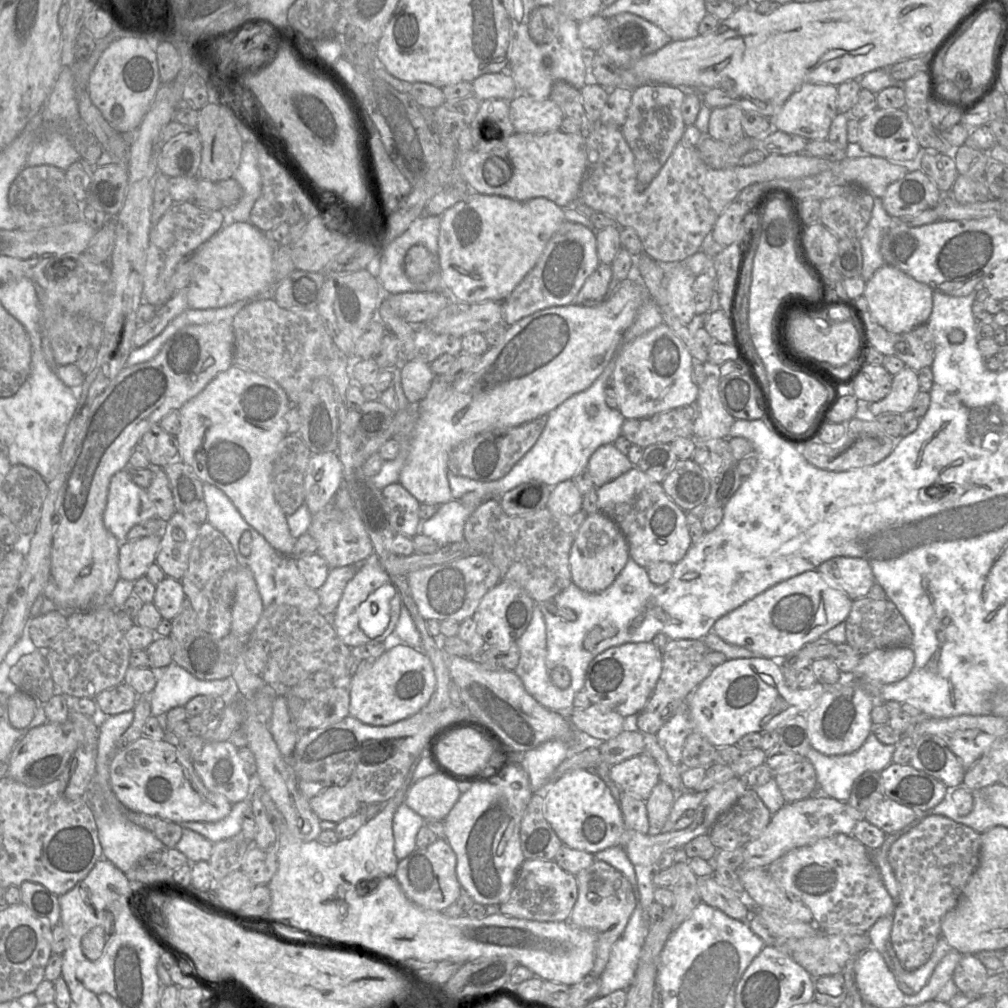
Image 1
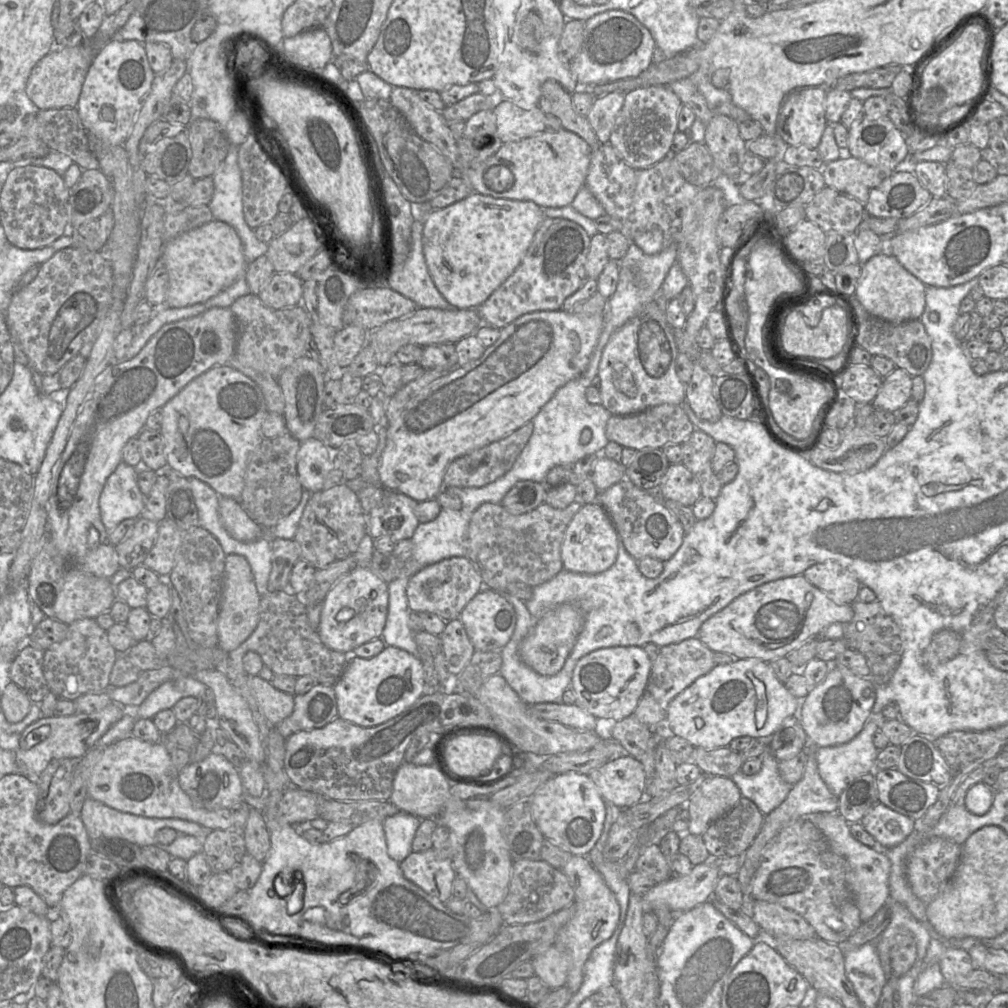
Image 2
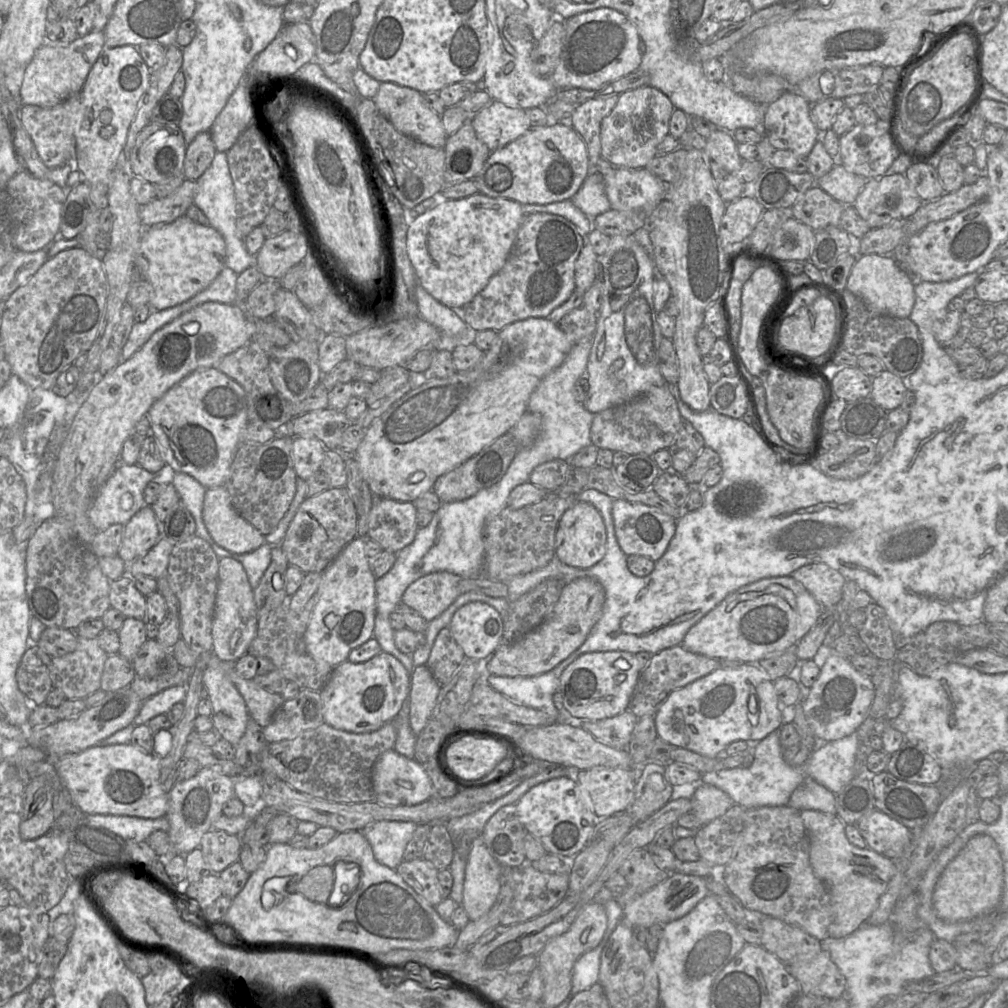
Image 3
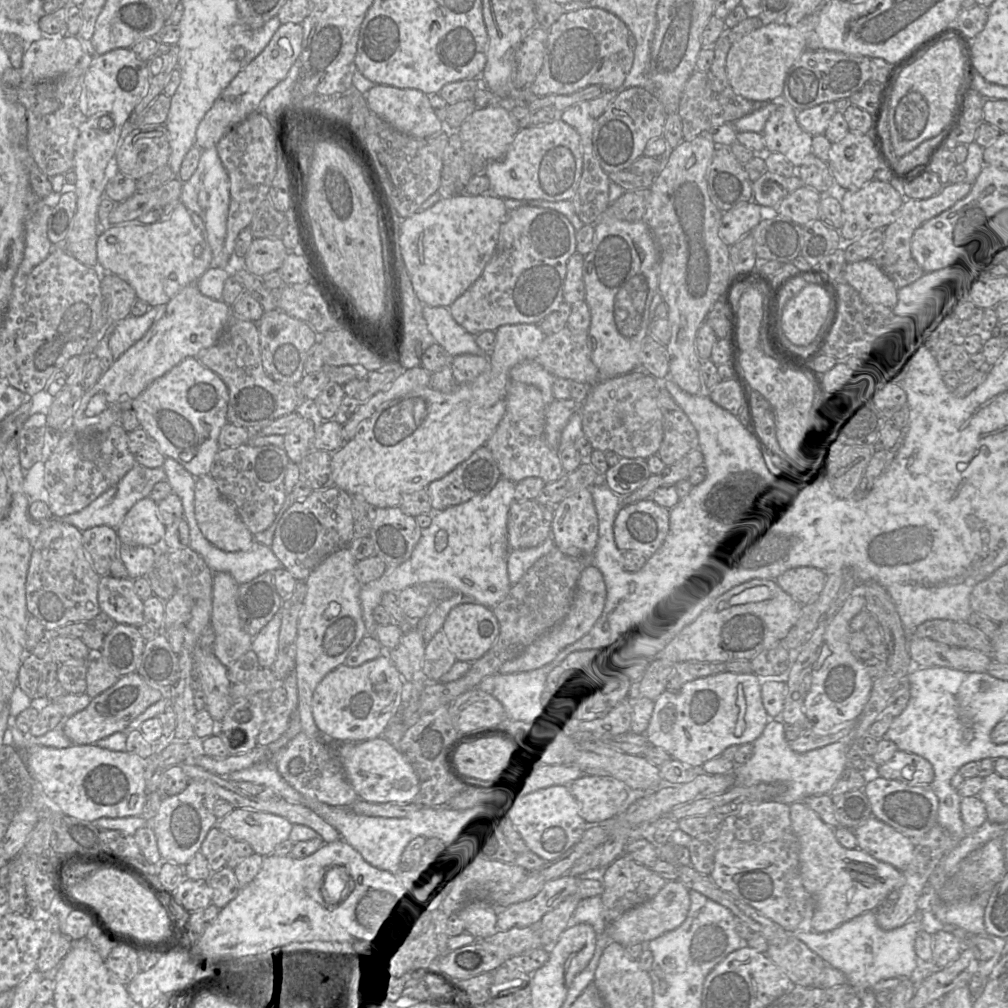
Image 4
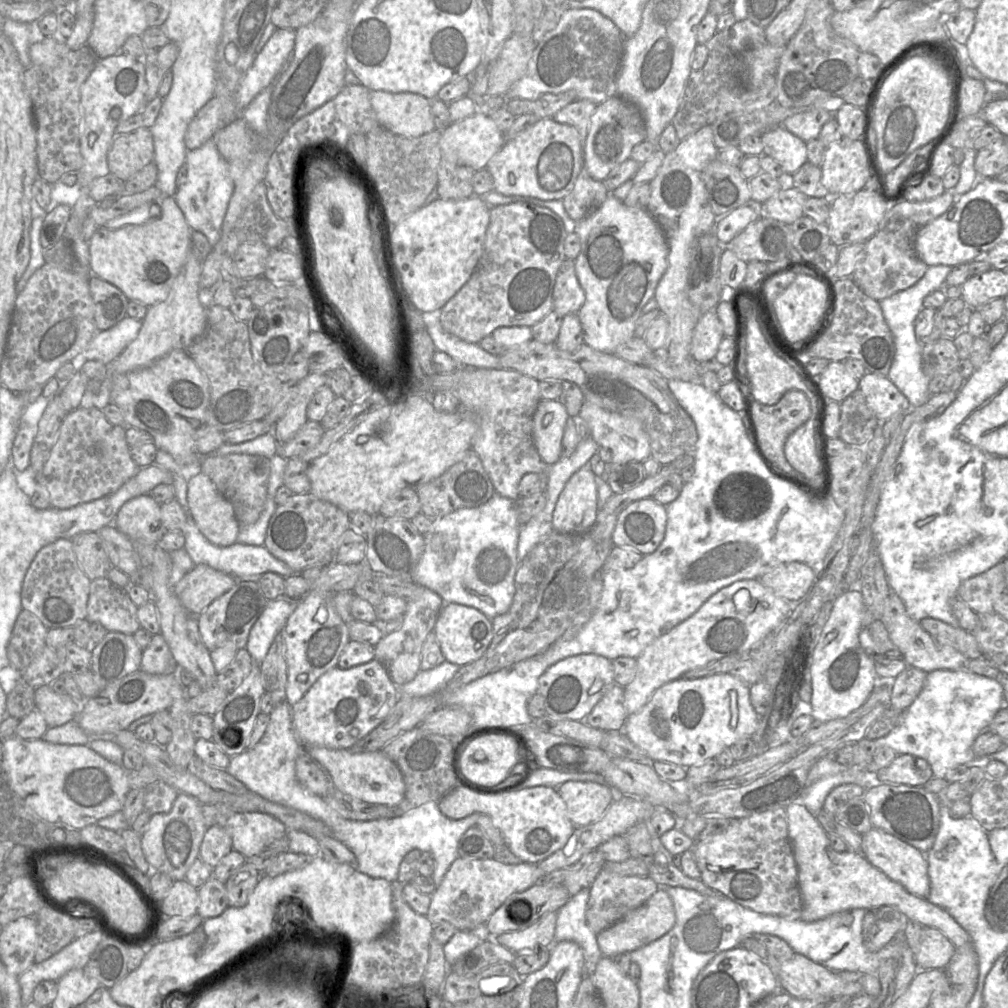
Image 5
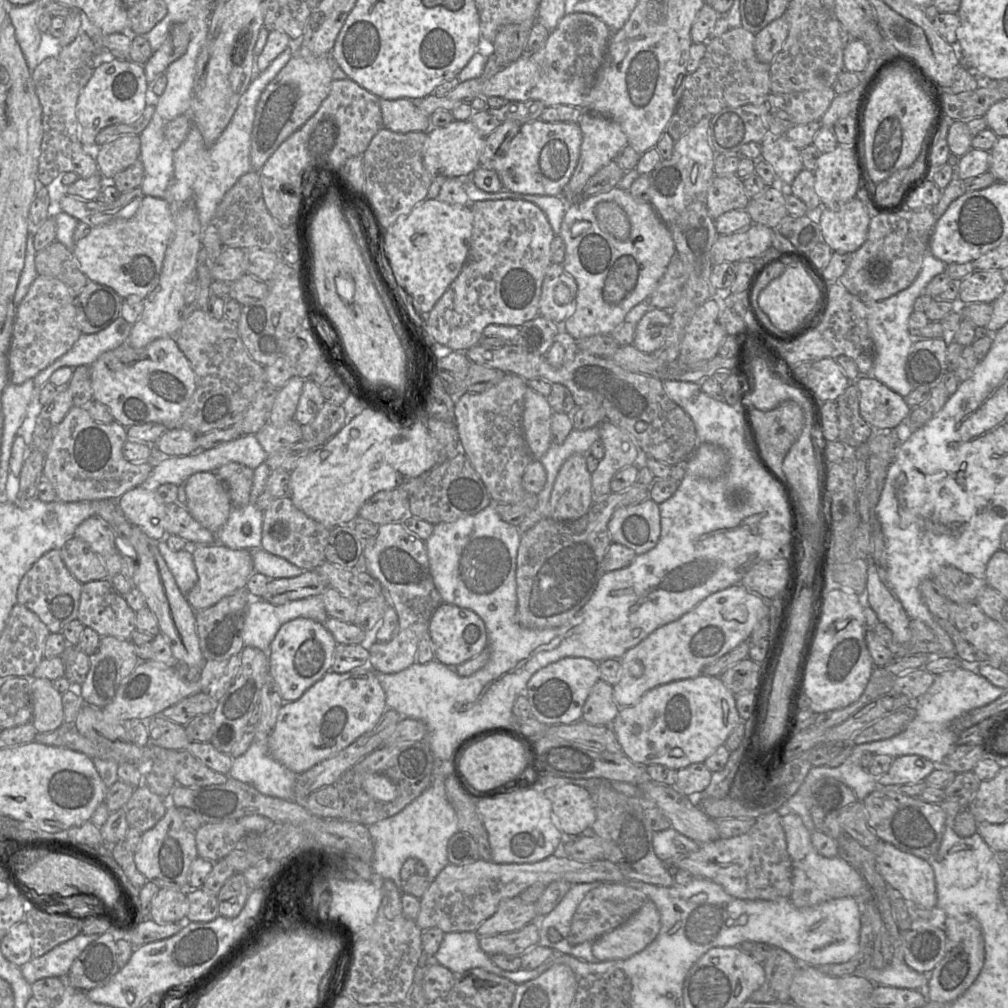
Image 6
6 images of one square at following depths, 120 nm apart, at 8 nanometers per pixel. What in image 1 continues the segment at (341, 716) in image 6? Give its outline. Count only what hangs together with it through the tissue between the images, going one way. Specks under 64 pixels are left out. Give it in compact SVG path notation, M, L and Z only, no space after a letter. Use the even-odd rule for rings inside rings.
M399 642L382 655L358 661L351 674L349 715L373 726L387 726L420 711L436 687L428 656L420 649Z

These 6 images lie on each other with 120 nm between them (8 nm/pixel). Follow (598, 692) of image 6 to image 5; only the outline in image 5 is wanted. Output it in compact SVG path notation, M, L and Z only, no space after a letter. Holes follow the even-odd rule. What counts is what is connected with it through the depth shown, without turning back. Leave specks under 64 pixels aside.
M613 684L585 718L585 723L605 732L622 732L628 716L624 707L624 687Z

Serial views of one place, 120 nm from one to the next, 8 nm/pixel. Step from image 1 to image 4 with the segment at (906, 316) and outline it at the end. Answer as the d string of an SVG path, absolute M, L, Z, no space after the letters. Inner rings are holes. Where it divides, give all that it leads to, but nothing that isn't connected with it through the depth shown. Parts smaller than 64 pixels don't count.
M873 261L848 263L844 269L843 279L865 302L896 309L898 288Z

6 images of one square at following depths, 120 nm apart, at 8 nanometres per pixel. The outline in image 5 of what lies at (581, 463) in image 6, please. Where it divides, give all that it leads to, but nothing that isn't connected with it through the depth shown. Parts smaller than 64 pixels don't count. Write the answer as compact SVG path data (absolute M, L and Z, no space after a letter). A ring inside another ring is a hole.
M587 464L571 476L560 493L552 515L553 530L569 534L589 530L596 521L597 499L596 476Z

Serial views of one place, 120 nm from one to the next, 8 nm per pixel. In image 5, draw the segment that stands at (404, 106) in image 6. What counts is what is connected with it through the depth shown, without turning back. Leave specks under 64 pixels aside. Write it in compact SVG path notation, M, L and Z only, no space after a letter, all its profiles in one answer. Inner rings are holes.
M374 90L370 101L378 123L394 134L415 138L436 129L431 100L420 94Z

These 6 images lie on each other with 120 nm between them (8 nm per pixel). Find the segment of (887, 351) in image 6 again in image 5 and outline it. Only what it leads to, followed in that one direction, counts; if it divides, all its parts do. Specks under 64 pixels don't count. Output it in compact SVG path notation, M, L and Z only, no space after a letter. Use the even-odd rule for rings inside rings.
M948 265L928 266L924 276L913 286L897 292L890 297L879 300L885 321L893 335L896 354L887 377L906 396L912 407L920 407L930 398L930 377L922 366L922 345L917 341L915 335L914 321L923 309L923 301L927 295L945 286L947 275L953 269Z

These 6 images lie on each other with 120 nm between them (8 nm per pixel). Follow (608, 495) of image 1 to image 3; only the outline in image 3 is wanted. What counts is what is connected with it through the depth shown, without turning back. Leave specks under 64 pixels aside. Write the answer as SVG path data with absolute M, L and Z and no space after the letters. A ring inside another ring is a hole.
M615 499L612 516L616 538L621 550L627 556L645 556L656 562L665 554L676 532L676 519L642 503Z

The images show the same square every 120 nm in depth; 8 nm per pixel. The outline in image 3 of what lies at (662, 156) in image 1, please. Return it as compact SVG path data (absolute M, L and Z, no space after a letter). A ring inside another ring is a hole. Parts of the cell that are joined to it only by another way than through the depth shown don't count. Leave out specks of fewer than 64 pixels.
M650 85L621 93L614 108L601 121L601 156L614 166L644 168L657 155L657 146L669 133L669 120L674 109L668 96Z

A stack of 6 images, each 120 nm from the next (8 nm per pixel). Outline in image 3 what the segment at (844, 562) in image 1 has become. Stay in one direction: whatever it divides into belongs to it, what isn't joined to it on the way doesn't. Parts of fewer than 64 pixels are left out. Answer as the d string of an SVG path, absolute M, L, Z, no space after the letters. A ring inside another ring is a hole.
M811 563L795 570L791 576L800 582L821 604L834 609L842 598L847 579L824 563Z

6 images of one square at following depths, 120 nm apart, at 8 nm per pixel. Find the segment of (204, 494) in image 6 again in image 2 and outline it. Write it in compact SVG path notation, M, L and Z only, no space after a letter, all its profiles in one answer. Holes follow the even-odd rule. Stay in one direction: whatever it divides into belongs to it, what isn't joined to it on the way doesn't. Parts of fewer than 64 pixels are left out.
M220 496L219 515L228 534L240 542L251 542L264 536L264 529L247 515L235 499Z

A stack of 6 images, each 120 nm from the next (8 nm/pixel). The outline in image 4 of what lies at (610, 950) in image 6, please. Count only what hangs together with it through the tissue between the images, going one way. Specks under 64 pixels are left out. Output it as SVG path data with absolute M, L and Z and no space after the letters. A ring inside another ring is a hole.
M679 880L667 881L652 899L626 911L607 926L609 940L625 947L636 943L648 943L678 928L686 920L689 912L689 891Z

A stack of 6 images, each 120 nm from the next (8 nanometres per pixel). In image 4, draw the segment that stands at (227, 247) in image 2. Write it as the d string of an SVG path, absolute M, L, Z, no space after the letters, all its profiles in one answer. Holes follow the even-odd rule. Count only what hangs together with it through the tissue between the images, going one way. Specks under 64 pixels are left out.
M181 201L167 205L163 209L161 220L156 223L143 224L134 220L105 230L97 239L96 249L98 269L126 281L135 290L137 299L146 302L150 307L166 305L184 287L197 282L213 262L207 239L195 226L190 211Z

